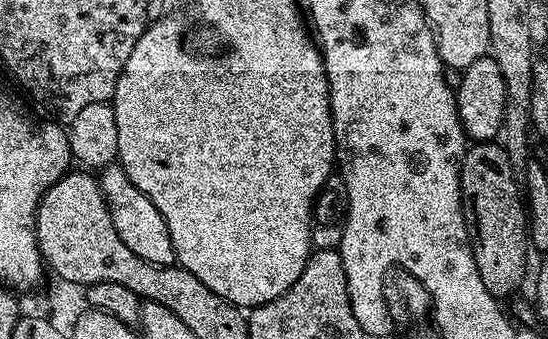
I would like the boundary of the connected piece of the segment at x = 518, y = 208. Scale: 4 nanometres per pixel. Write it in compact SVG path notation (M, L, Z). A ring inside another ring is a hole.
M496 140L478 141L470 144L461 160L461 206L469 228L469 242L475 255L475 267L479 267L479 279L490 295L506 299L521 285L525 277L525 256L531 253L527 210L523 200L523 189L519 177L513 173L507 151Z

